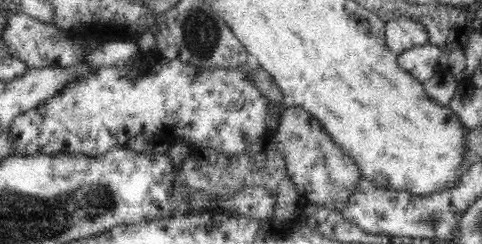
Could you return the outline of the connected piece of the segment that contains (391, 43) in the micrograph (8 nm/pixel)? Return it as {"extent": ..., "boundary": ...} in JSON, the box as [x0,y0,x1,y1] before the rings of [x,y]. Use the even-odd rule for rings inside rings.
{"extent":[385,16,428,55],"boundary":[[[400,16],[386,22],[385,42],[393,53],[399,55],[412,47],[428,44],[428,34],[417,20]]]}

